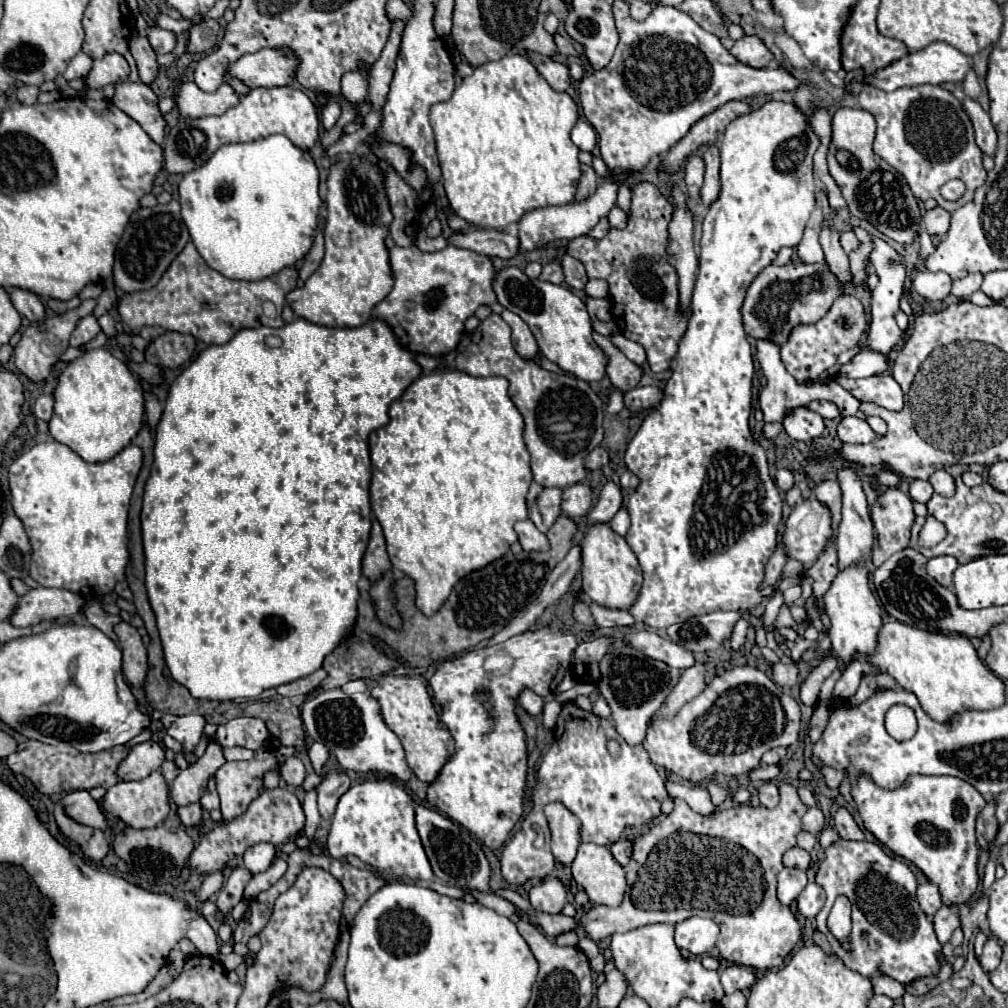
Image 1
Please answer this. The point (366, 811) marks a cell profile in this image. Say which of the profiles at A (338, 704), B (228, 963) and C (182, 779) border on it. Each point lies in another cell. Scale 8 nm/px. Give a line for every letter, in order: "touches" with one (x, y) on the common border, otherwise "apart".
A: touches (393, 779)
B: apart
C: apart

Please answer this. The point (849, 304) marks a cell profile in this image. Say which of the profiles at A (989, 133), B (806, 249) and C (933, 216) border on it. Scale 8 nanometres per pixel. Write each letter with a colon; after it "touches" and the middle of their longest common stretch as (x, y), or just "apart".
A: apart
B: apart
C: apart

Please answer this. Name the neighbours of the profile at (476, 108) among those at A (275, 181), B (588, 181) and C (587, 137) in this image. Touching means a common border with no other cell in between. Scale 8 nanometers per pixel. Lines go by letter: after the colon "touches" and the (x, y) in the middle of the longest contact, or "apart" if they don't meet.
A: apart
B: touches (577, 182)
C: touches (570, 135)

